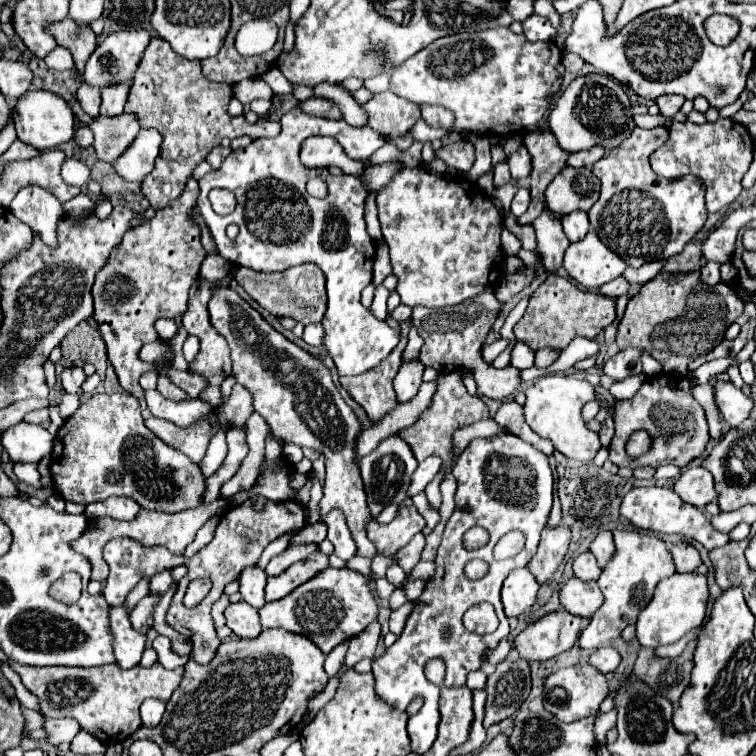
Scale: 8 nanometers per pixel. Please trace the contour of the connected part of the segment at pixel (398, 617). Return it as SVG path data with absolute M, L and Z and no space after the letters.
M407 601L398 609L391 612L389 619L389 630L393 632L397 637L401 634L404 629L405 622L413 610L415 604L423 605L423 602L414 603L412 601Z

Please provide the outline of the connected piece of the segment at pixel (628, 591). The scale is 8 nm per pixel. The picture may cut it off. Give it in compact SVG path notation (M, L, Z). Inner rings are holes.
M613 530L613 542L615 542L615 554L597 580L605 596L605 602L593 614L589 626L581 632L579 638L581 650L593 650L603 642L621 636L623 628L627 624L635 624L639 612L651 602L657 584L675 574L671 554L663 540L643 534L639 530Z

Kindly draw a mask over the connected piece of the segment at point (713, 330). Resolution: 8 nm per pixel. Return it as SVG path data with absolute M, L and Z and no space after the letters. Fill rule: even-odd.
M661 272L629 300L623 320L617 330L617 346L645 350L661 362L665 374L685 376L689 362L711 352L721 340L723 332L743 312L743 300L727 284L719 284L719 294L701 288L697 272L691 274L667 274Z

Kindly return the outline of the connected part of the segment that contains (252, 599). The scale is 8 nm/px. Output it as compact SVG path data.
M247 566L243 568L243 572L239 574L239 592L243 596L245 602L249 602L255 608L261 608L265 604L265 582L267 582L267 574L263 568L259 566Z

